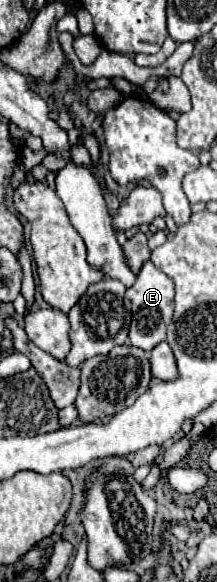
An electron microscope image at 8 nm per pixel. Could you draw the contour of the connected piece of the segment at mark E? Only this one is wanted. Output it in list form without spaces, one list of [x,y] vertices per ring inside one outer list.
[[[147,260],[147,262],[143,262],[135,284],[131,288],[127,288],[125,296],[131,302],[131,314],[133,314],[131,326],[129,326],[131,346],[143,348],[143,350],[153,350],[159,342],[165,340],[165,328],[173,316],[173,296],[175,296],[173,280],[167,274],[163,274],[159,268],[155,268],[151,260]]]

